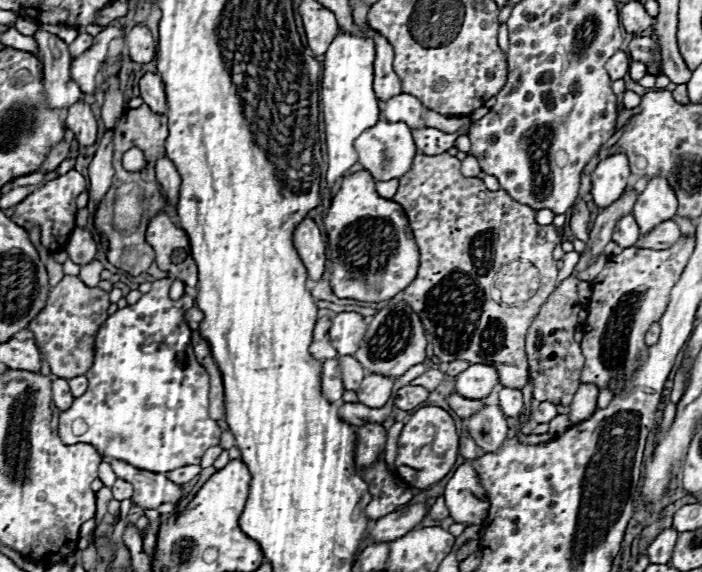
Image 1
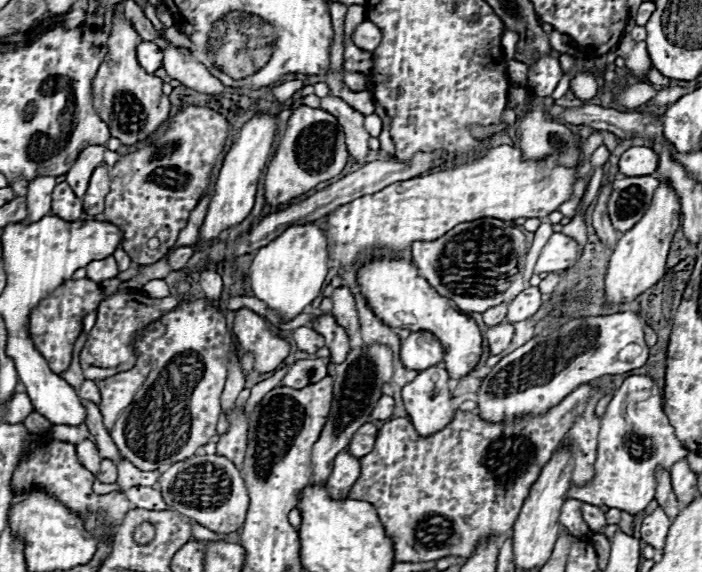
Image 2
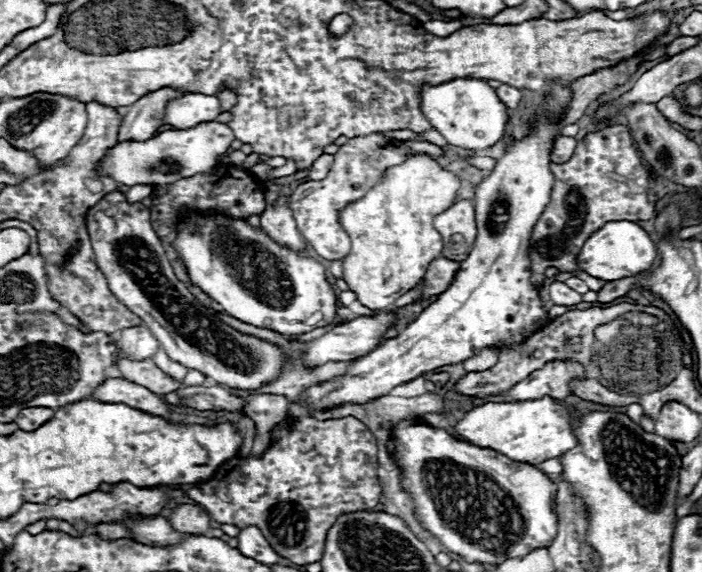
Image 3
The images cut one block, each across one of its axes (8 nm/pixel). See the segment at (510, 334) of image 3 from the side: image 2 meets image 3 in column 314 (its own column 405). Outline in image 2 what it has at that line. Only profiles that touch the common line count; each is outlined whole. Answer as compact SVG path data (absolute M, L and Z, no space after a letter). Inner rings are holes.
M442 366L418 372L418 376L402 388L402 398L420 436L442 430L456 412L450 408L452 396L448 390L448 372Z

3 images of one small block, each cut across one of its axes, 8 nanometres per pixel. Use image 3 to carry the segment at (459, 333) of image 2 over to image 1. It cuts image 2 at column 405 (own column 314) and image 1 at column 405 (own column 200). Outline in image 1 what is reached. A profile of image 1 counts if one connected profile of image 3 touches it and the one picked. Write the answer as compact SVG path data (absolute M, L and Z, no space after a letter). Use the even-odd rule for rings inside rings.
M362 170L344 178L324 218L330 250L330 286L338 298L386 302L408 288L420 266L414 234L400 204L378 196L372 176ZM348 268L348 270L346 270ZM354 268L354 270L352 270Z

